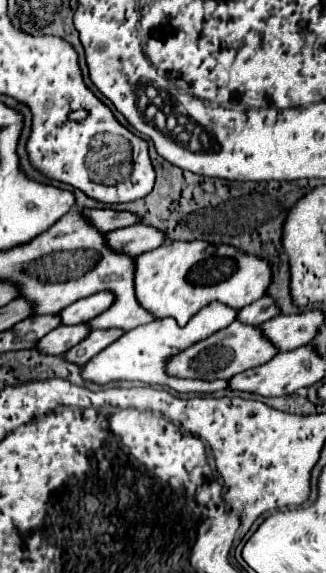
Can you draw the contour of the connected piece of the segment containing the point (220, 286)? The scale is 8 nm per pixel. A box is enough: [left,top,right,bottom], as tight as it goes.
[134,241,272,325]

